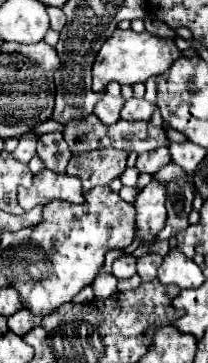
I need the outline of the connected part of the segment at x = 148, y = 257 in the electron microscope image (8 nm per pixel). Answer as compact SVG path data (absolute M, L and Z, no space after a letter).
M145 254L137 260L137 274L141 280L157 280L157 264L163 258L159 254Z

